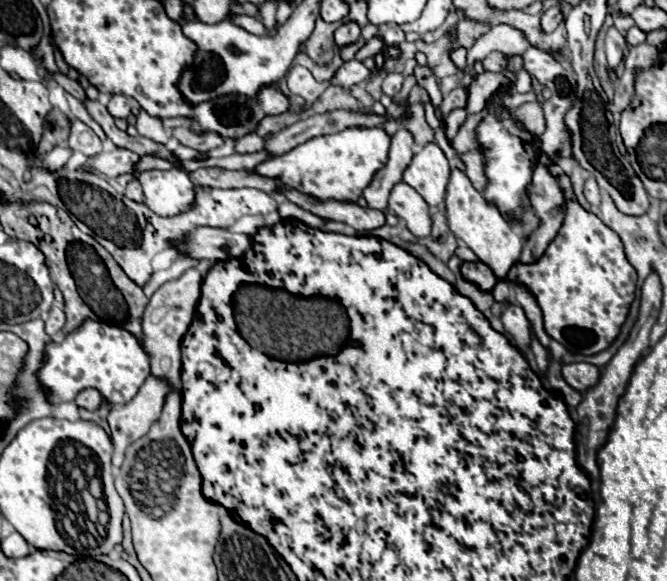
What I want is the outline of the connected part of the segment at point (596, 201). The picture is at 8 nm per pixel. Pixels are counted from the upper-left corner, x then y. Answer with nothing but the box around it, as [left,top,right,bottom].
[584,177,600,207]

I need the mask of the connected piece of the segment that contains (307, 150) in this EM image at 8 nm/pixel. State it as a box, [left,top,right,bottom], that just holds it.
[256,127,390,201]

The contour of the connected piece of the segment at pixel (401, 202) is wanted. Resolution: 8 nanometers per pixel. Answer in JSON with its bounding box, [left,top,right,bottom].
[388,181,432,237]

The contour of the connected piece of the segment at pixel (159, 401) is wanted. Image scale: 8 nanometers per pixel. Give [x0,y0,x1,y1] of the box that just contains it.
[108,375,172,467]

